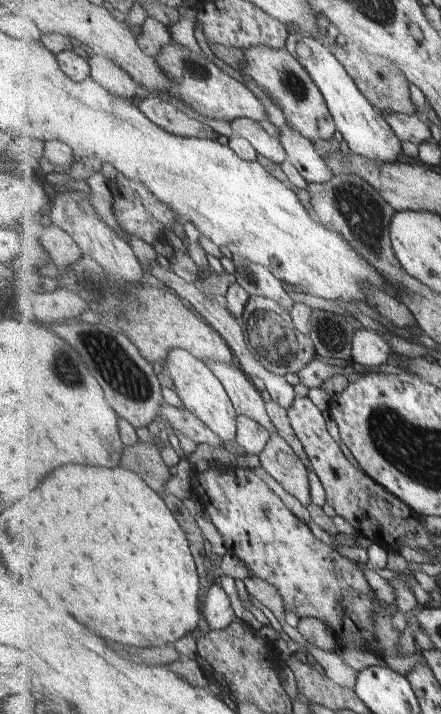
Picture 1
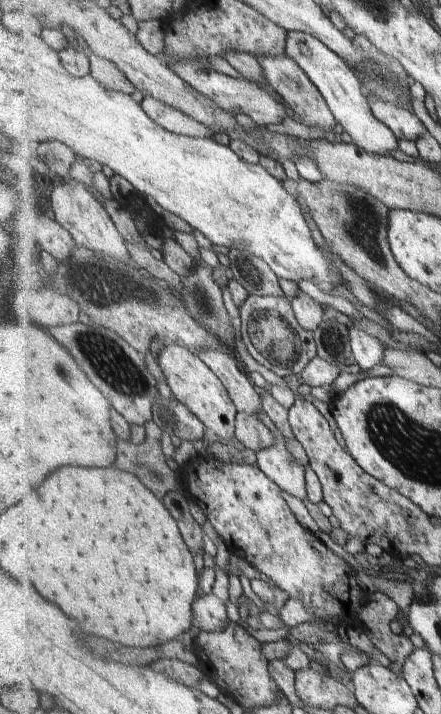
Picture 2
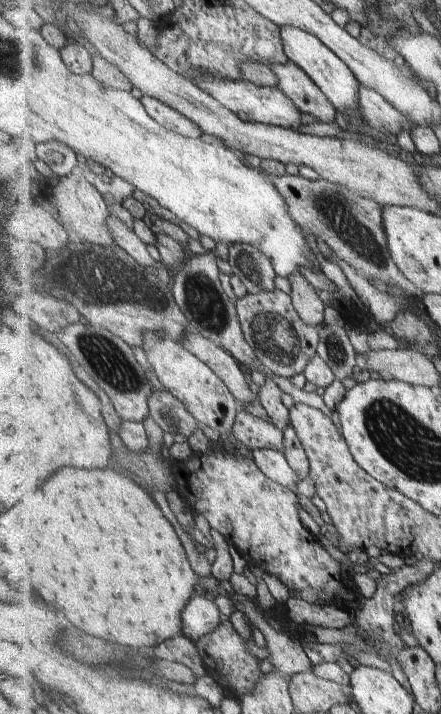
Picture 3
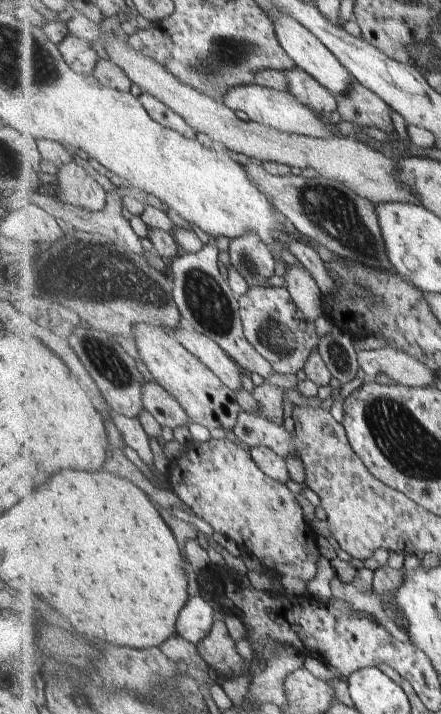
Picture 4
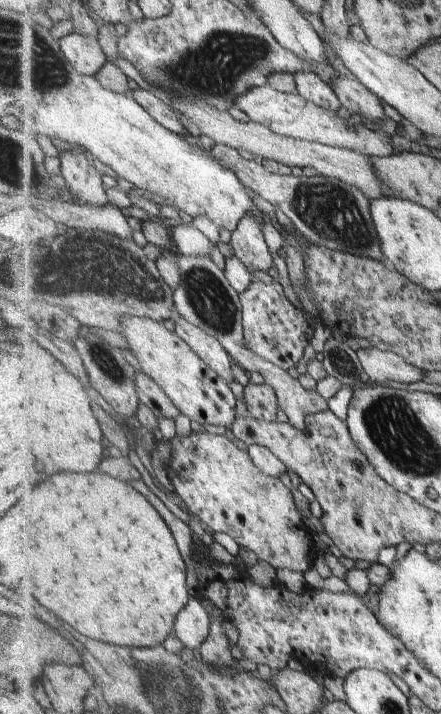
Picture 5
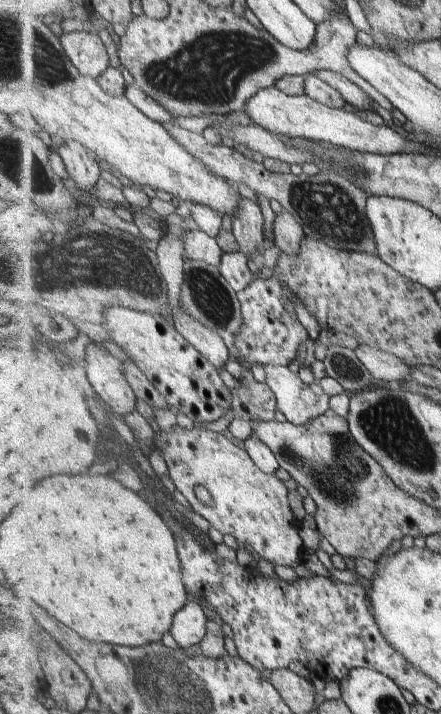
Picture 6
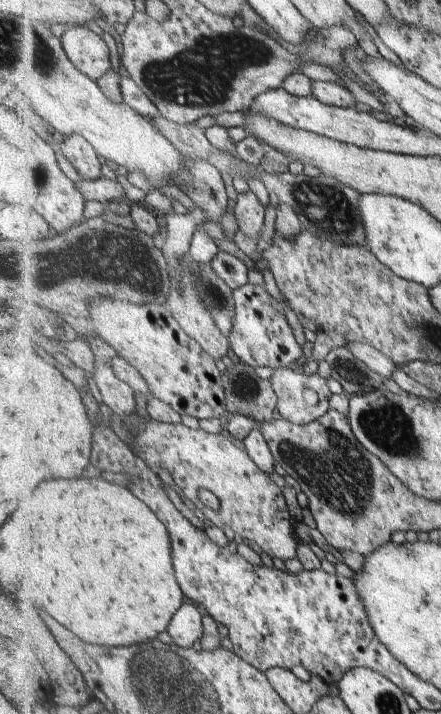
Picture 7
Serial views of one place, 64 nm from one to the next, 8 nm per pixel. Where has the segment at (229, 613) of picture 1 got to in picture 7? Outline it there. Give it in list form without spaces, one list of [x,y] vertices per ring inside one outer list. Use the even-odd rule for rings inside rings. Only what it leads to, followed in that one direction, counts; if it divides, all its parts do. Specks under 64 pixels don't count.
[[[184,604],[184,606],[176,613],[174,620],[168,627],[168,634],[173,641],[183,649],[193,649],[197,640],[201,641],[204,636],[204,617],[199,608],[195,604]]]

